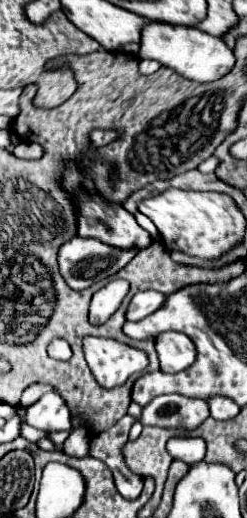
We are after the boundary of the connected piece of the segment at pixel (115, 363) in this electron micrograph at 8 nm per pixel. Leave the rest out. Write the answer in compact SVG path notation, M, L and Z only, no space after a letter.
M86 337L84 353L96 381L102 387L122 385L132 373L138 373L148 365L144 351L104 337Z

